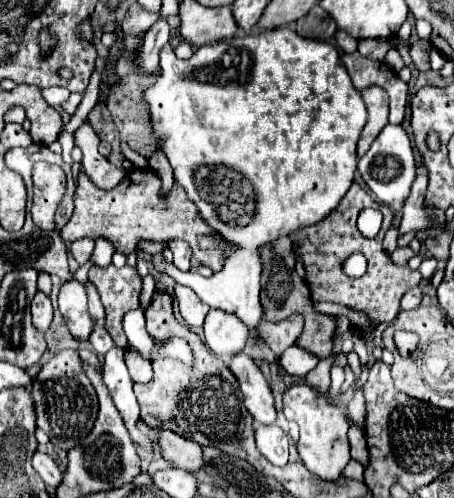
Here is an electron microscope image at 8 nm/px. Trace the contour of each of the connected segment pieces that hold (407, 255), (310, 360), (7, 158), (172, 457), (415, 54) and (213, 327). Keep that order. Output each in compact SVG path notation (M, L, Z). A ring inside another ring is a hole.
M406 246L403 248L396 247L395 251L392 251L390 257L392 257L392 261L396 261L397 265L406 265L408 260L416 255L413 250Z
M292 345L280 355L280 365L292 375L308 375L308 371L318 365L318 357L308 353L306 349Z
M32 143L32 145L26 147L26 149L24 149L24 147L14 147L14 149L8 149L8 151L4 153L4 163L6 163L6 167L18 171L18 173L24 177L24 183L26 183L26 189L28 189L28 203L32 203L32 201L30 201L30 199L32 199L32 193L30 193L30 189L32 189L32 185L30 185L30 183L32 183L30 171L32 171L34 161L40 161L40 159L44 157L44 153L46 153L46 159L50 157L52 163L60 163L60 157L58 157L58 155L50 153L48 147L46 147L46 151L44 151L44 147L38 145L38 143Z
M154 429L154 431L158 433L158 447L162 451L162 457L168 461L168 465L186 471L198 471L204 467L202 451L198 443L188 441L172 431L162 431L162 429Z
M420 39L420 41L410 45L412 61L420 71L428 71L430 69L430 51L432 51L432 45L426 39Z
M210 309L204 321L204 335L208 347L220 355L220 357L232 357L234 353L240 353L246 339L248 339L248 327L240 323L234 315L228 315L226 311Z

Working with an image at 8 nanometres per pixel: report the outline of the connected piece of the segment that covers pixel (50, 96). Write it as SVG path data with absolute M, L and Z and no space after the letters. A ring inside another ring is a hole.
M50 87L50 89L44 89L44 91L42 91L42 97L46 99L48 105L60 107L64 101L68 101L70 91L68 91L66 87Z

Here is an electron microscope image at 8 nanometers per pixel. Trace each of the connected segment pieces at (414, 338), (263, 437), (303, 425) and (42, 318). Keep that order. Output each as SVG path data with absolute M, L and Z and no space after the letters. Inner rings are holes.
M396 331L394 340L400 354L403 357L408 357L416 350L419 337L411 332Z
M260 425L256 429L256 447L258 451L278 467L288 463L288 435L278 425Z
M296 385L284 391L284 415L286 419L296 419L300 427L300 439L298 439L298 455L300 461L318 475L324 481L340 479L342 469L350 461L350 447L348 447L348 427L350 421L346 413L336 407L328 405L324 397L318 397L308 385Z
M38 291L32 299L32 323L38 331L46 331L52 321L52 303L50 297Z

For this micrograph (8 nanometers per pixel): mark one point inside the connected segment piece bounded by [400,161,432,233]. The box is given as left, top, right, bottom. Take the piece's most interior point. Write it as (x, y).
(414, 217)

